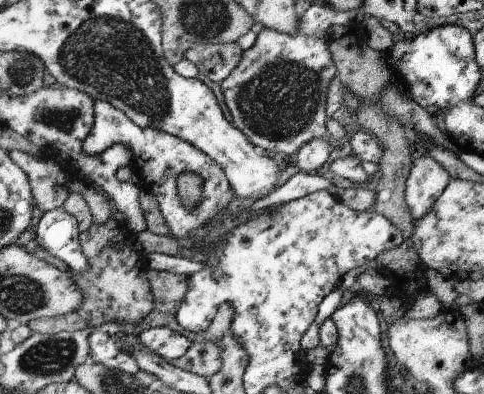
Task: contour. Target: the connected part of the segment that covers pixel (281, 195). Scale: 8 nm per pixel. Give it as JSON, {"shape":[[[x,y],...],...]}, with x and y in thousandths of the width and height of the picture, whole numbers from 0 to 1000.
{"shape":[[[618,434],[585,470],[570,475],[552,500],[525,513],[517,533],[541,530],[564,518],[593,515],[667,480],[696,497],[698,477],[688,470],[684,454],[676,454],[676,449],[661,442]]]}

